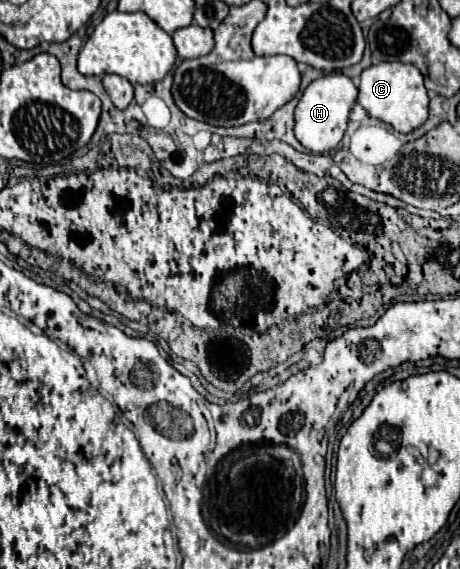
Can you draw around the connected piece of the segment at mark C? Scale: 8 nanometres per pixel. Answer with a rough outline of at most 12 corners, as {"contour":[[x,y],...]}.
{"contour":[[400,61],[360,75],[366,113],[412,133],[428,119],[422,73]]}

